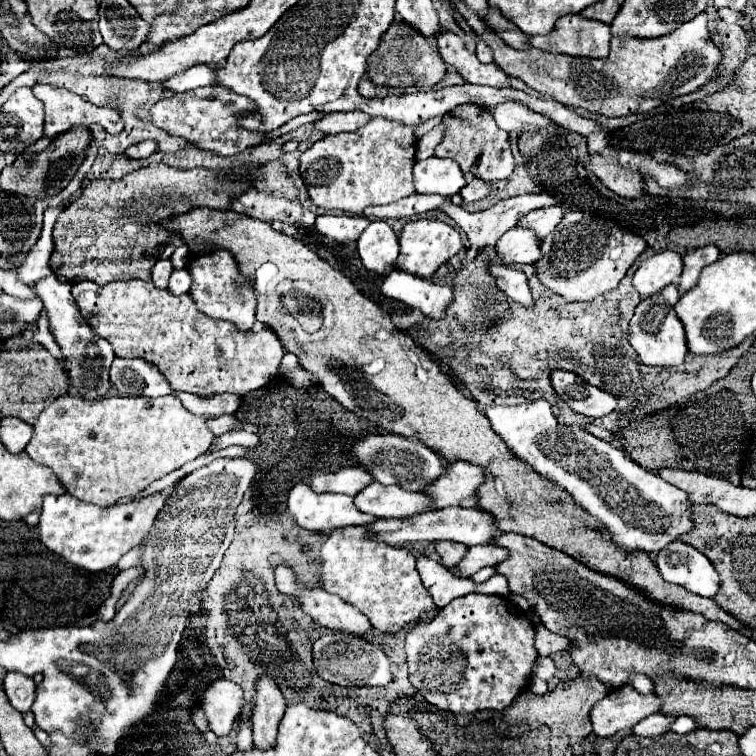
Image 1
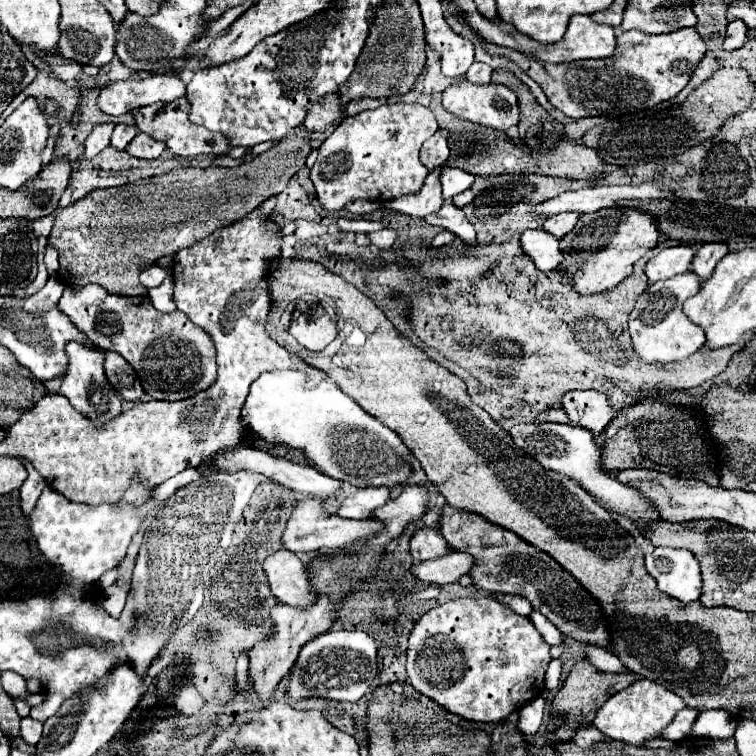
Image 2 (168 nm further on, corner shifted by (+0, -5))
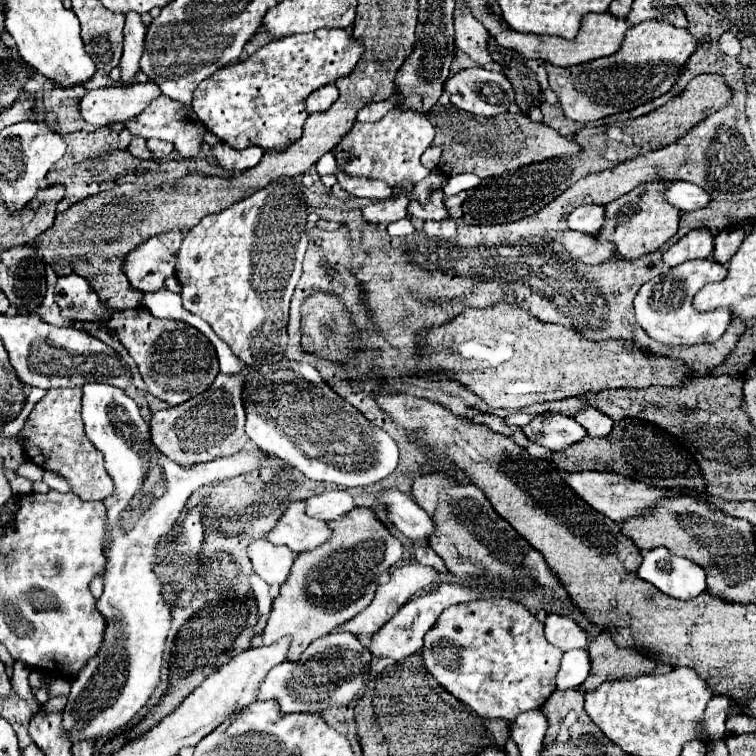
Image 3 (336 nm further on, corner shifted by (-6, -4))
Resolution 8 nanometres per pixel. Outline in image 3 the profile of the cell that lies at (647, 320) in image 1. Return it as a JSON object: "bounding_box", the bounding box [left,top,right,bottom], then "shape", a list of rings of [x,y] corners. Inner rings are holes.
{"bounding_box":[634,259,730,347],"shape":[[[712,259],[688,261],[688,263],[682,263],[678,267],[664,271],[662,275],[644,283],[634,299],[638,325],[646,331],[648,337],[652,337],[658,343],[664,343],[668,347],[680,347],[680,345],[690,347],[690,345],[698,345],[698,343],[714,343],[728,329],[730,311],[716,309],[716,311],[708,311],[708,313],[698,313],[692,307],[692,299],[706,283],[722,281],[724,277],[726,277],[726,267]]]}

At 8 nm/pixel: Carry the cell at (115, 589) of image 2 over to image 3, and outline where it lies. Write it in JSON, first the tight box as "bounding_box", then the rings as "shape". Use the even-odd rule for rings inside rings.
{"bounding_box":[62,383,266,743],"shape":[[[86,383],[82,393],[81,415],[86,435],[104,453],[104,465],[116,489],[104,499],[110,523],[110,543],[104,551],[108,559],[104,593],[96,603],[108,627],[102,649],[72,681],[72,691],[62,711],[62,727],[68,731],[72,743],[84,739],[96,741],[124,731],[160,685],[162,653],[170,629],[170,605],[164,601],[160,581],[152,573],[158,539],[168,533],[170,525],[184,509],[186,499],[202,485],[254,473],[266,465],[266,453],[250,447],[236,455],[218,457],[184,469],[150,445],[148,425],[134,399],[124,391],[104,383]]]}

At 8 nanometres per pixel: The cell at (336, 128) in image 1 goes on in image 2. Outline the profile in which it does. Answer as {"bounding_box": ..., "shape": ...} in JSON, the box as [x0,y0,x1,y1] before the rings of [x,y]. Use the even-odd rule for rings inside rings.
{"bounding_box":[304,94,344,132],"shape":[[[328,94],[310,106],[304,126],[310,132],[332,132],[334,126],[340,124],[342,116],[344,108],[340,106],[338,94]]]}

